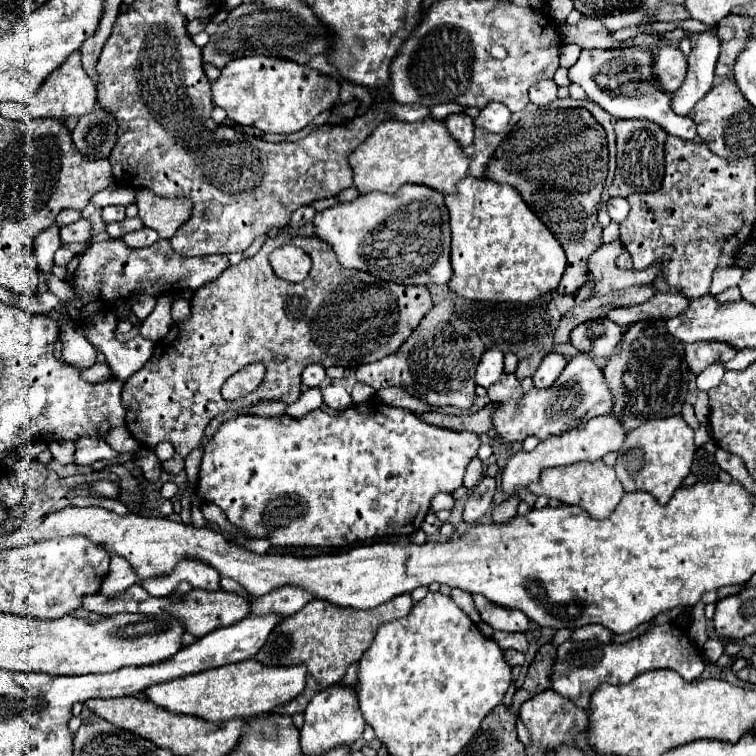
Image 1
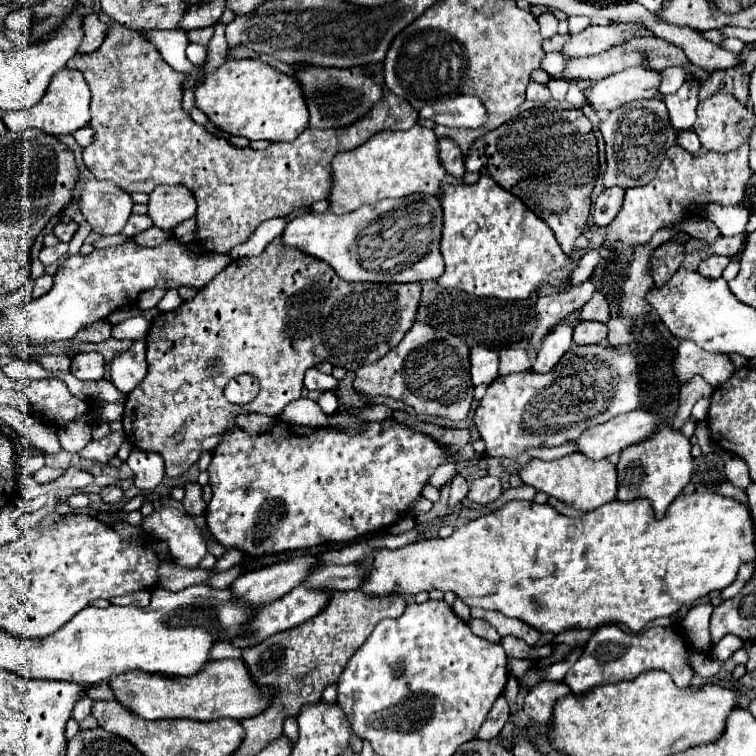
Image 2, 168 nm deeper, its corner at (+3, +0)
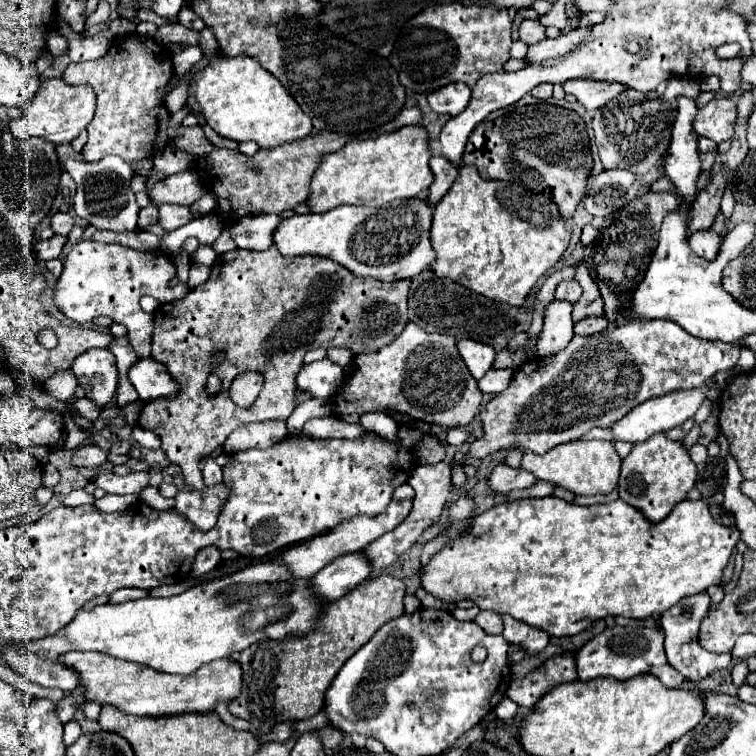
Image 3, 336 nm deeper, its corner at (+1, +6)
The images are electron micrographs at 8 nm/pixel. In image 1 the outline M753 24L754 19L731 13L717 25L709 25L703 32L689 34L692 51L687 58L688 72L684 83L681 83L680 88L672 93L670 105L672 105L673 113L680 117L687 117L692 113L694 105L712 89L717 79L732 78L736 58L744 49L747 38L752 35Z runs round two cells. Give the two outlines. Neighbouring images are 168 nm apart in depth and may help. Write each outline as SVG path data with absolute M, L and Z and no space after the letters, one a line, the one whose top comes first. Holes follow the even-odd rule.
M731 13L717 24L717 37L721 38L721 49L715 68L718 80L732 78L738 53L745 47L747 38L752 35L754 19Z
M709 25L703 32L689 34L691 52L687 58L688 72L684 83L672 93L670 105L673 113L687 117L694 105L712 89L716 83L715 68L721 49L721 38L717 37L717 25Z

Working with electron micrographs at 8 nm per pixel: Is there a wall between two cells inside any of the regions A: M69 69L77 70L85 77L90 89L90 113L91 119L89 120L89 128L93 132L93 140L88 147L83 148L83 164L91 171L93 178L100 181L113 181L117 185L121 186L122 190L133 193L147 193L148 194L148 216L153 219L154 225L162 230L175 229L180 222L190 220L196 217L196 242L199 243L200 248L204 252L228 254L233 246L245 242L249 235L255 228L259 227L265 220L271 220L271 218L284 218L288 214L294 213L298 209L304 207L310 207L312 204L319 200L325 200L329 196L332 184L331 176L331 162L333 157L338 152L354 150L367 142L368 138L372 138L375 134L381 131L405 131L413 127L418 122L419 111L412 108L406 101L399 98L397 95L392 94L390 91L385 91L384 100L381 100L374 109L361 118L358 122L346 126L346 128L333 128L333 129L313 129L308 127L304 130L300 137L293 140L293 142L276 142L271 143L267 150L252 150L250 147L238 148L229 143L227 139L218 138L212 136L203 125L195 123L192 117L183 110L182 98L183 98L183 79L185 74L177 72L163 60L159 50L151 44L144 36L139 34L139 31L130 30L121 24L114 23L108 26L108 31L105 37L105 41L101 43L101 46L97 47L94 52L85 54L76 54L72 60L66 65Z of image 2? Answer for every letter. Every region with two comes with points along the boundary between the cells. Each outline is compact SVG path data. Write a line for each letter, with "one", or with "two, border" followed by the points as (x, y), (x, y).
A: two, border (148, 194), (160, 184), (184, 185), (194, 197), (196, 216)

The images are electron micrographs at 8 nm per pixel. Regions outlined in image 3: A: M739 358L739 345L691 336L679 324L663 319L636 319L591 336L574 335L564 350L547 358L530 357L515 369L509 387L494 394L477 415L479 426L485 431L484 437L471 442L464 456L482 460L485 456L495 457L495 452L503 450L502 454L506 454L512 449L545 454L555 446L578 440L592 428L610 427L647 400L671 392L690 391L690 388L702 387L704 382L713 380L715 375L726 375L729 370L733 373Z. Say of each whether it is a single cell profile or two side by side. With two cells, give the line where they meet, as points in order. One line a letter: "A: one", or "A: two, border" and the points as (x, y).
A: one

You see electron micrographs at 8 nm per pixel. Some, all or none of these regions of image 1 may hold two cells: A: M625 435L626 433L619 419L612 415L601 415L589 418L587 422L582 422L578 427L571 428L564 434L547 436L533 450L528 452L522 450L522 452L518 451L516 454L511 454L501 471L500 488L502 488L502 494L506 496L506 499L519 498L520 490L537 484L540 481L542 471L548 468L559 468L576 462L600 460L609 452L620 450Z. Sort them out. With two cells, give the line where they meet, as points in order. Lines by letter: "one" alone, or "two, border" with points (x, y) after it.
A: one

